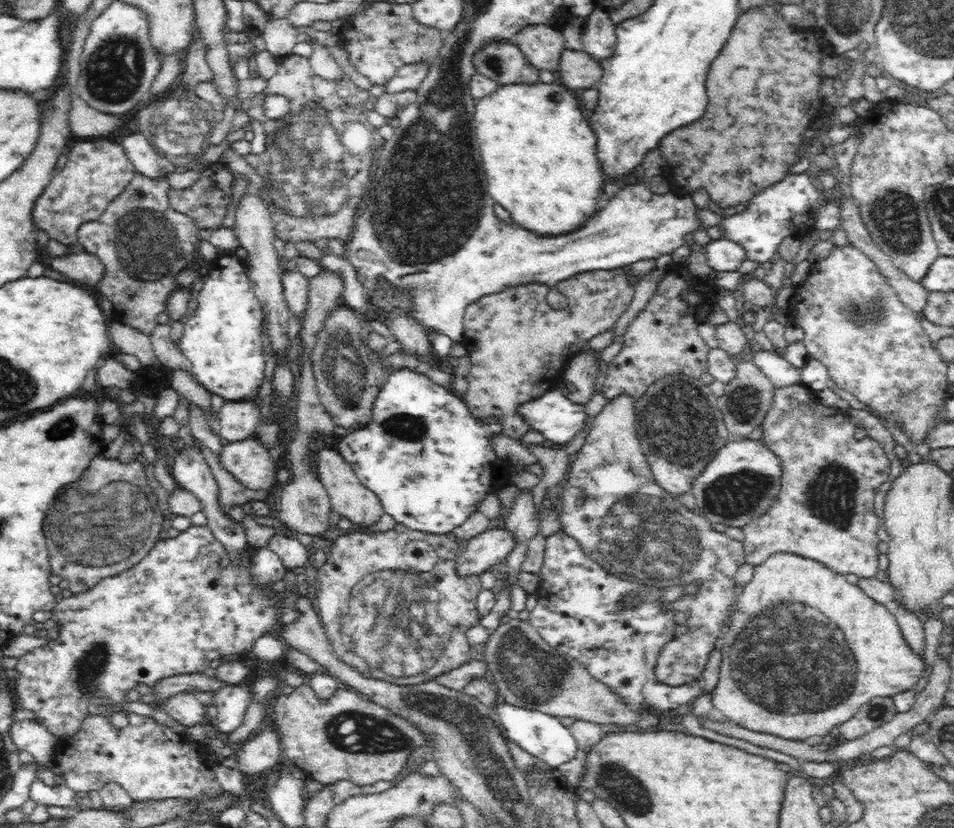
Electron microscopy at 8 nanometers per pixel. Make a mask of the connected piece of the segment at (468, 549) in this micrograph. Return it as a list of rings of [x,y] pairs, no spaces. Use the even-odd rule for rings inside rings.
[[[506,527],[482,532],[464,542],[456,569],[464,575],[480,575],[494,565],[501,567],[516,546],[516,534]]]

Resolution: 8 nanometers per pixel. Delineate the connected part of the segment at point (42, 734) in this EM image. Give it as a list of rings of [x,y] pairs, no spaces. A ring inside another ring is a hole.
[[[32,720],[15,721],[10,726],[10,739],[18,751],[28,752],[40,764],[53,760],[58,740]]]

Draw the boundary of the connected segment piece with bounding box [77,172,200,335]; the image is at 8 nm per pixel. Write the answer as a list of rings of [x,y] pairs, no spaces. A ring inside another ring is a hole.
[[[135,172],[126,188],[107,206],[107,209],[93,221],[81,224],[77,230],[77,244],[88,253],[94,254],[104,265],[102,278],[97,286],[114,305],[115,317],[122,324],[128,324],[150,334],[156,327],[156,316],[166,314],[166,302],[170,292],[177,290],[176,276],[196,258],[199,248],[199,228],[193,220],[176,212],[169,203],[167,178],[152,178]]]

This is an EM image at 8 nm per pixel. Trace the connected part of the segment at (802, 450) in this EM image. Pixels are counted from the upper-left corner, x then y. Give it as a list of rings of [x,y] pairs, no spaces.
[[[799,384],[774,388],[768,412],[765,412],[760,426],[762,428],[762,438],[759,439],[761,444],[776,456],[780,463],[780,488],[777,490],[775,497],[771,500],[769,507],[760,516],[752,517],[748,524],[741,528],[742,531],[744,531],[743,549],[745,563],[757,567],[773,552],[791,552],[820,561],[843,575],[854,574],[854,576],[858,576],[859,578],[876,578],[878,572],[880,572],[880,569],[878,569],[878,560],[880,560],[880,553],[884,550],[884,545],[882,541],[878,539],[880,518],[876,516],[874,498],[876,498],[876,490],[878,490],[880,485],[890,480],[890,460],[884,452],[884,448],[880,446],[880,441],[868,435],[868,432],[864,431],[864,428],[860,427],[860,424],[856,424],[856,420],[852,420],[852,416],[848,416],[846,410],[841,410],[839,407],[834,408],[832,404],[824,404],[824,400],[820,400],[820,396],[814,395],[812,389],[808,389]]]

